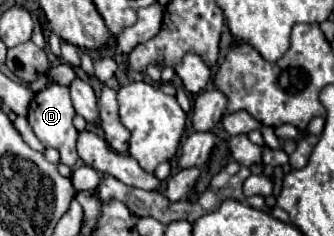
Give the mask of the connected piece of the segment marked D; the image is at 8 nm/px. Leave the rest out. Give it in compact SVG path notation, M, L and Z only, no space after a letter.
M50 83L46 89L36 93L32 103L30 103L30 109L28 109L28 121L30 121L30 127L36 133L36 137L42 141L44 147L58 149L60 163L64 163L68 167L74 167L76 161L78 161L78 153L76 153L78 131L72 125L74 115L76 115L76 111L72 107L68 87L62 87L62 85L56 85L56 83Z

